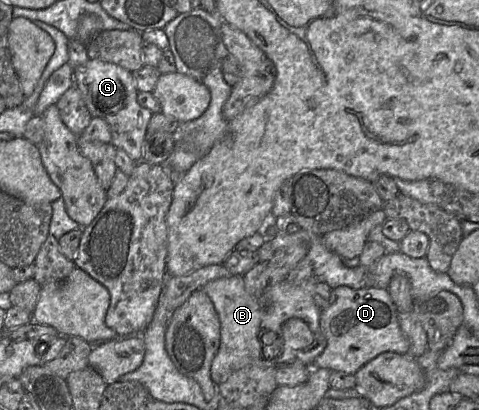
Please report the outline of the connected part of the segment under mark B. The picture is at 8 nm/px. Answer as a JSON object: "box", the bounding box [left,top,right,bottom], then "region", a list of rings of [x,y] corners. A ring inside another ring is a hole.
{"box":[202,275,326,385],"region":[[[231,275],[207,283],[202,289],[212,300],[220,319],[220,346],[210,368],[213,382],[216,385],[223,383],[234,371],[260,358],[272,361],[268,344],[273,342],[273,333],[281,334],[282,324],[294,317],[303,319],[318,339],[315,337],[316,347],[307,351],[299,351],[294,357],[295,361],[288,362],[288,364],[301,363],[311,366],[326,347],[326,339],[319,325],[321,308],[314,300],[317,283],[318,281],[313,277],[298,284],[284,280],[274,285],[267,285],[259,295],[247,292],[243,275]],[[261,342],[267,343],[262,349]]]}

